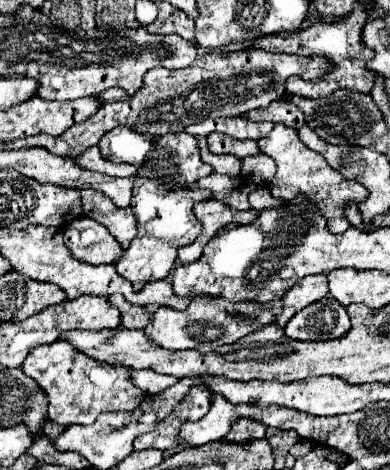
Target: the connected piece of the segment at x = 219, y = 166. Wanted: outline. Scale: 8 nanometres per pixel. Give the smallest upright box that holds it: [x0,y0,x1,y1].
[198,137,241,178]

